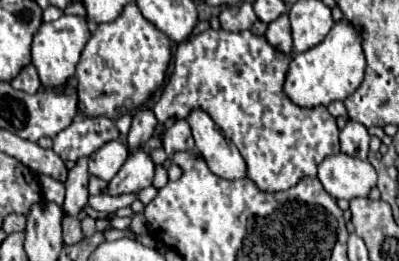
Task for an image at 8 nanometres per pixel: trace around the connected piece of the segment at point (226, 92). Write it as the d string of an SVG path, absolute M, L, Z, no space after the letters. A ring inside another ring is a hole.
M208 29L198 33L186 43L178 45L176 59L174 59L174 73L160 97L154 105L154 115L158 125L164 127L170 117L186 117L192 107L202 107L212 121L220 127L226 139L230 139L238 151L242 153L248 165L248 177L264 191L284 191L294 187L304 177L316 177L318 165L340 151L338 147L338 127L336 119L326 111L326 107L316 109L300 109L292 105L288 97L284 97L284 73L288 71L290 55L284 55L268 45L264 37L252 35L250 31L244 33L228 33L228 31L214 31Z

